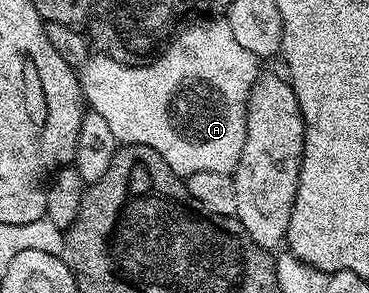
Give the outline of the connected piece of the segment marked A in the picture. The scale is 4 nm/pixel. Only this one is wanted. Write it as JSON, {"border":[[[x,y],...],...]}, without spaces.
{"border":[[[198,20],[193,24],[187,25],[182,33],[177,35],[174,41],[163,49],[161,54],[144,66],[125,66],[98,52],[87,58],[83,66],[80,67],[82,97],[85,105],[89,109],[100,112],[100,116],[104,116],[108,128],[112,128],[112,136],[117,138],[119,143],[127,146],[147,146],[156,152],[160,152],[160,156],[164,156],[164,164],[168,164],[168,168],[172,168],[172,172],[176,172],[179,176],[189,176],[196,172],[224,172],[225,174],[233,175],[234,169],[240,164],[240,156],[246,139],[246,105],[248,104],[248,96],[252,92],[252,84],[258,79],[260,73],[260,67],[258,67],[260,66],[260,60],[255,54],[248,52],[248,48],[243,48],[236,40],[236,36],[232,36],[232,28],[229,22],[225,20],[219,20],[219,22],[210,21],[214,20]]]}

